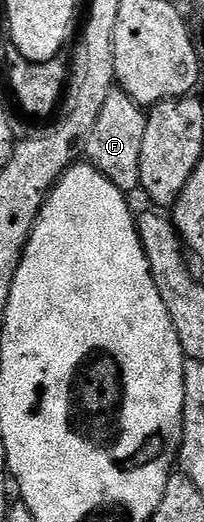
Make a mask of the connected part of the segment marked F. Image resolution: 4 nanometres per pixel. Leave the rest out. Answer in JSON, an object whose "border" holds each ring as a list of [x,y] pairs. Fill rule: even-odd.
{"border":[[[114,90],[107,94],[103,108],[99,110],[83,141],[83,156],[110,180],[120,192],[135,193],[141,187],[141,171],[139,158],[143,150],[143,130],[145,129],[146,113],[125,92]]]}

